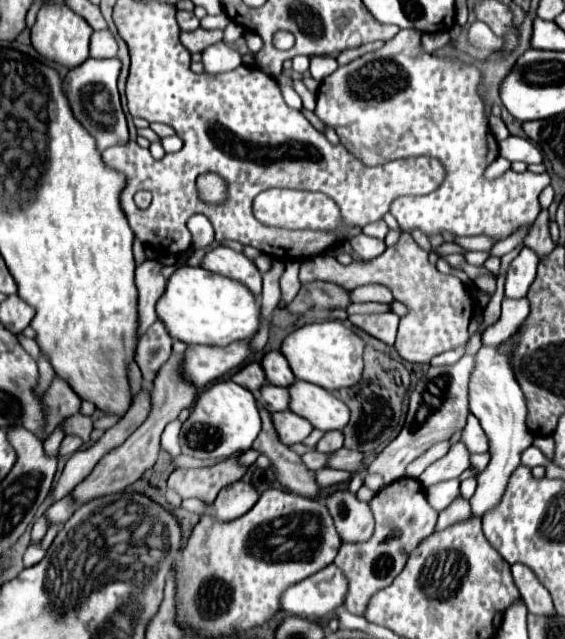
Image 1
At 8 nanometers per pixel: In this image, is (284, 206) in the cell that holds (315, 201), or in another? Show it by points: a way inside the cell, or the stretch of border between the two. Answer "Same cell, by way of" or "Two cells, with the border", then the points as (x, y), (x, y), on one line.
Same cell, by way of (313, 212)

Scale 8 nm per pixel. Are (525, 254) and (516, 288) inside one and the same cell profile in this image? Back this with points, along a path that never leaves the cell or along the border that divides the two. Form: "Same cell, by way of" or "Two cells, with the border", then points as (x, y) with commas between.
Same cell, by way of (528, 277)

